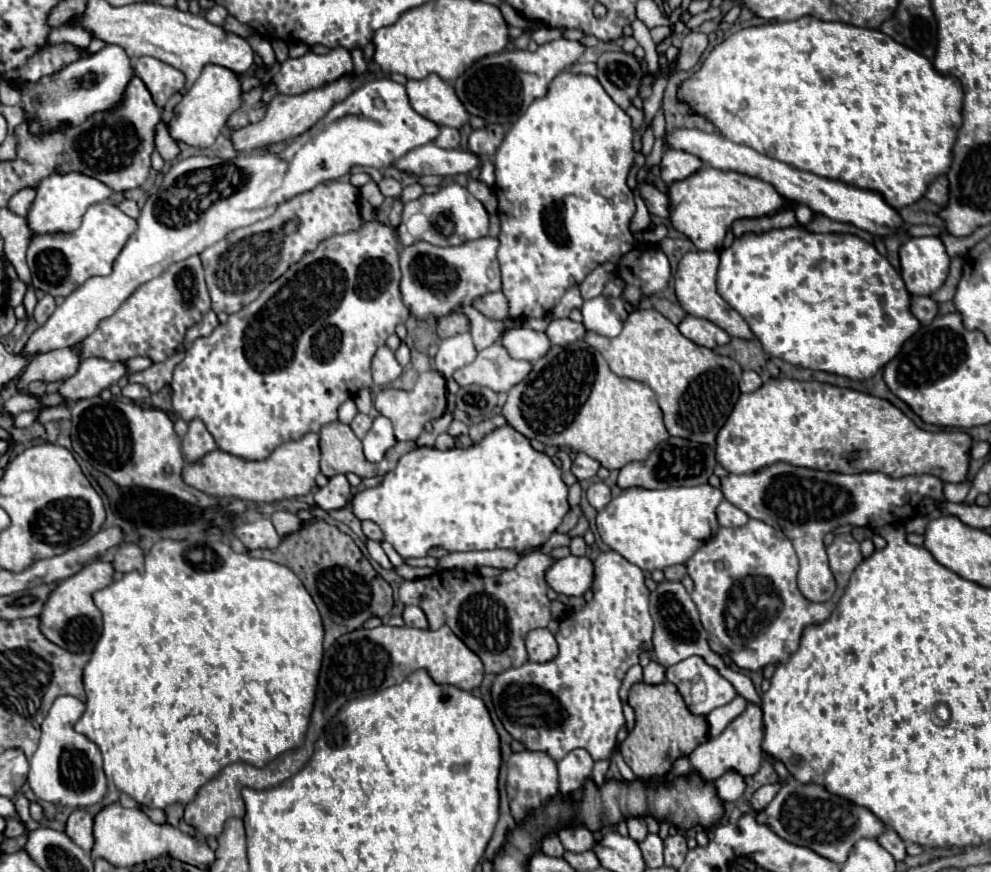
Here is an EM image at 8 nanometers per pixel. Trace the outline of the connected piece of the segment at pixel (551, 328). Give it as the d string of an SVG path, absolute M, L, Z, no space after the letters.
M554 319L548 325L546 335L554 345L570 345L586 335L586 327L572 319Z

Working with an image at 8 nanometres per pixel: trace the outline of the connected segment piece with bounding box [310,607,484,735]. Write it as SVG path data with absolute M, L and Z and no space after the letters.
M404 607L402 619L408 627L380 625L374 629L356 629L352 633L342 635L324 653L316 691L316 705L310 721L310 735L318 735L346 701L382 691L392 683L404 681L410 673L418 669L426 669L436 683L450 683L466 691L472 691L482 683L484 665L480 657L470 651L464 641L452 633L448 625L442 625L436 631L428 629L426 615L420 607Z

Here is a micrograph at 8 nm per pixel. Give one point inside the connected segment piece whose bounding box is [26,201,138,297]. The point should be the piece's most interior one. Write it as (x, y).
(60, 263)

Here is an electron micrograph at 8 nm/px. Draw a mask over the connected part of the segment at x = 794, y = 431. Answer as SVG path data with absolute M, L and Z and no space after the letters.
M772 381L756 389L754 393L742 393L734 405L728 421L716 437L716 459L728 471L736 475L756 473L772 463L790 463L808 469L822 469L834 473L864 473L878 471L888 477L928 475L938 477L944 483L962 483L968 475L972 437L964 431L924 431L914 425L898 407L890 401L844 389L818 381Z

